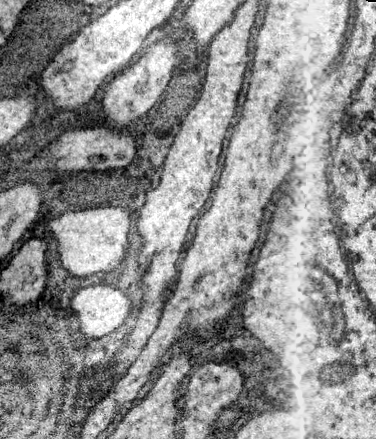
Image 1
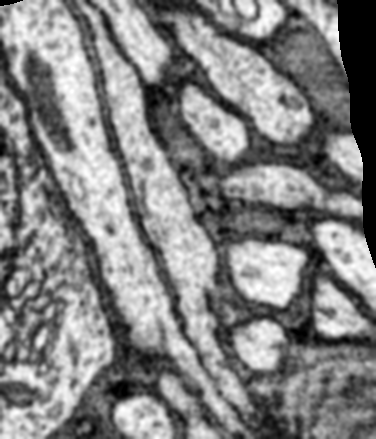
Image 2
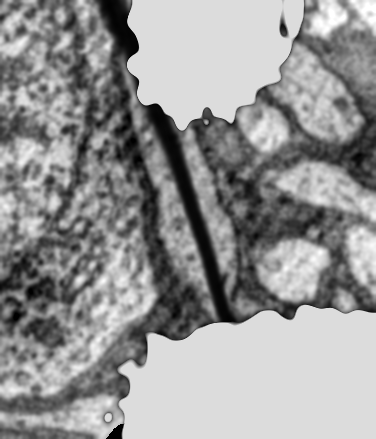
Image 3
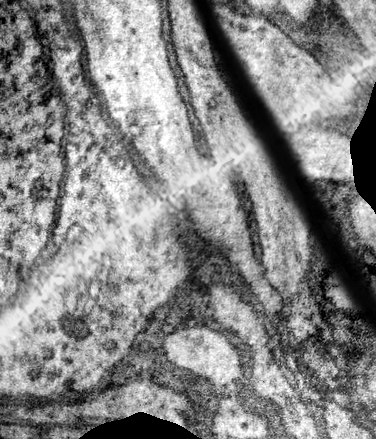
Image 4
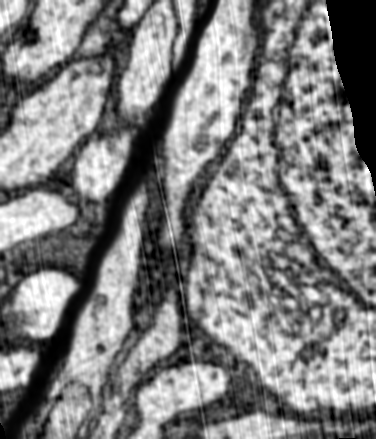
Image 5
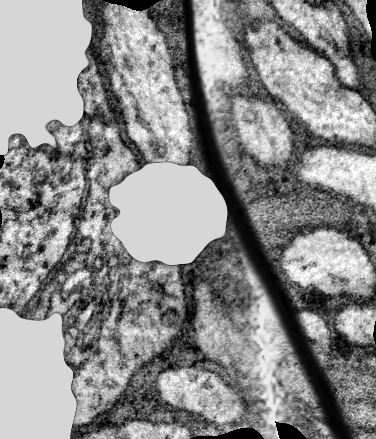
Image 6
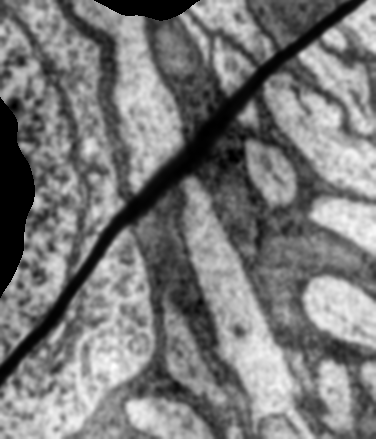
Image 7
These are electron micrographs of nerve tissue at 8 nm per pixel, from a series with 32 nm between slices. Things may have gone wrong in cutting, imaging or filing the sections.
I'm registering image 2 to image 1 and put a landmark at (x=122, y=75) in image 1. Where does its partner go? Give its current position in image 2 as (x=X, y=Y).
(x=226, y=108)

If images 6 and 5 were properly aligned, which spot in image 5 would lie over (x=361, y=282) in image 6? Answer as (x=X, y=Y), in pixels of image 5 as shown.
(x=8, y=330)

